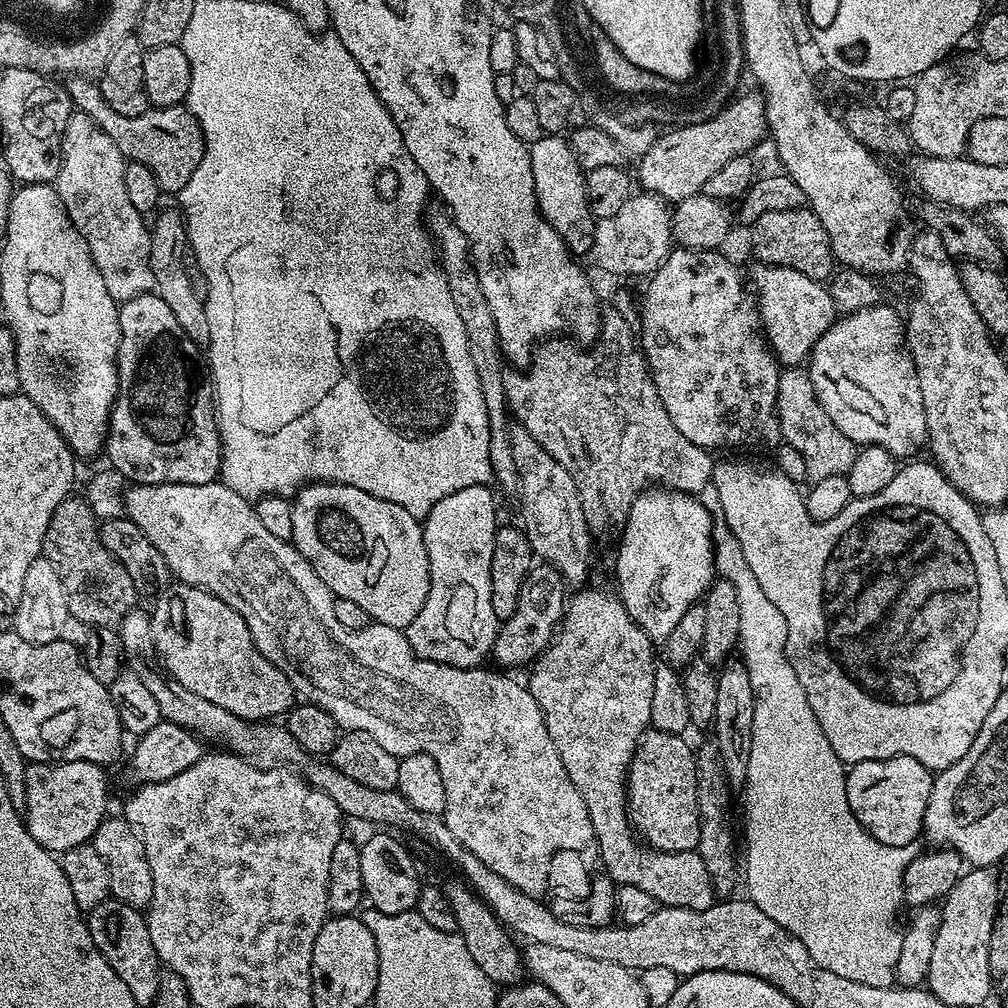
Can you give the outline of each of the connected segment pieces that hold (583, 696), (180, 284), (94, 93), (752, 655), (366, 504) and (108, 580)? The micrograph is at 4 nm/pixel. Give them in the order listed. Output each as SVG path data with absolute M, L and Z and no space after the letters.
M581 587L577 591L580 593L567 601L564 618L552 643L531 665L532 673L526 679L527 690L542 710L550 742L554 742L554 750L558 750L558 758L562 758L562 766L566 766L570 782L574 782L578 794L582 794L586 802L596 835L598 857L604 863L603 871L617 886L625 884L646 890L657 905L706 910L717 897L702 858L695 851L660 852L657 848L649 848L638 839L628 818L628 767L636 753L636 745L652 723L650 698L654 694L654 670L657 665L657 661L652 660L654 641L633 622L619 595L612 593L611 596L600 588L592 587Z
M179 211L162 212L155 217L156 225L153 223L150 228L152 234L150 270L154 270L156 283L154 292L162 298L162 302L166 302L166 306L170 306L174 318L178 318L178 326L186 330L189 338L198 345L206 346L210 342L210 322L206 318L204 301L198 298L198 294L194 294L194 289L190 286L190 277L186 274L186 260L190 256L190 245L184 217Z
M70 76L67 77L66 87L73 109L86 114L99 128L106 130L106 135L114 141L114 146L122 150L125 161L142 162L142 166L146 166L146 170L150 170L150 174L158 178L161 193L179 194L186 186L186 182L190 182L190 177L194 175L194 170L198 170L204 157L204 134L196 117L187 107L149 107L147 112L127 116L111 109L110 102L102 98L102 90L95 79L87 76Z
M709 486L704 489L702 503L713 518L712 553L716 563L716 576L730 582L730 586L734 586L734 591L738 594L738 618L740 619L738 652L739 655L744 655L742 667L748 671L750 690L753 691L754 696L754 730L750 742L750 766L746 770L742 789L742 795L744 795L744 844L748 847L748 865L745 868L743 865L742 872L743 875L744 872L748 875L747 899L751 900L754 906L758 906L758 910L762 910L762 914L774 918L774 922L778 922L778 926L782 926L790 934L794 934L794 938L798 938L802 942L802 946L806 946L806 950L810 950L810 958L814 958L814 962L818 962L818 966L826 966L826 970L834 970L834 974L842 974L842 978L850 978L850 982L866 982L866 986L882 986L883 988L893 987L896 963L898 954L902 950L902 942L900 936L897 935L895 926L892 925L892 915L895 914L896 907L900 904L900 896L902 900L905 895L904 871L918 854L917 849L912 846L907 848L886 846L882 842L878 842L878 838L870 835L858 822L858 818L854 818L854 814L850 810L850 802L846 802L846 765L838 758L838 754L834 754L826 734L822 734L822 726L818 726L818 718L814 718L810 698L806 698L806 690L802 690L802 682L798 682L798 674L794 674L794 666L790 666L790 658L786 650L786 638L788 637L786 618L782 618L778 606L774 606L774 602L770 602L770 598L766 598L762 586L758 586L758 577L754 574L754 570L750 570L750 562L746 562L746 554L742 554L742 546L738 546L738 538L734 538L730 526L726 526L722 514L722 502L718 502L715 488Z
M306 484L292 500L291 543L310 562L310 566L326 582L333 597L350 598L366 610L369 621L391 628L406 630L410 622L422 610L426 594L430 590L428 555L424 545L424 530L414 514L386 502L386 498L374 498L366 490L345 484Z
M72 494L56 507L50 518L50 526L46 526L42 556L43 559L52 563L54 570L58 570L58 578L62 578L62 586L66 590L68 615L78 618L78 622L87 624L89 629L111 628L119 625L120 621L124 619L124 615L137 607L138 590L134 586L134 582L130 582L130 574L126 574L124 567L102 546L100 524L87 499L80 497L79 500L76 494Z

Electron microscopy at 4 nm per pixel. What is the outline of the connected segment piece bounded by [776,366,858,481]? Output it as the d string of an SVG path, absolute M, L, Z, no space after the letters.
M788 366L781 371L776 395L776 422L779 439L794 446L794 450L802 454L809 481L843 476L848 473L850 466L854 466L857 444L846 438L846 434L842 434L842 430L834 426L834 422L830 422L814 394L808 373L803 367Z

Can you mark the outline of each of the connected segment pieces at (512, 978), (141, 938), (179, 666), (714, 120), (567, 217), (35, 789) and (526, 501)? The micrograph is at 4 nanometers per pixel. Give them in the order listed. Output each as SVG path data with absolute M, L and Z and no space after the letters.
M445 883L443 890L452 907L456 931L459 932L462 942L466 942L466 950L469 952L470 958L474 958L478 970L482 970L482 974L486 974L486 978L490 978L493 985L511 986L517 983L526 972L522 952L517 941L501 924L498 917L485 906L484 901L472 891L471 887L465 883L459 883Z
M109 898L87 913L86 927L91 947L103 954L105 965L126 986L130 999L138 1006L151 1006L154 994L158 994L162 965L154 950L154 942L150 942L145 913L121 900Z
M179 582L165 587L161 592L164 593L157 598L156 605L150 608L152 646L163 671L179 687L190 694L198 694L198 698L206 698L206 702L214 702L214 706L222 706L222 710L230 710L230 714L238 718L253 722L268 722L283 717L293 708L298 700L296 689L284 671L271 664L256 649L246 622L233 608L226 606L222 598L214 598L214 594Z
M755 91L748 92L745 96L737 95L735 99L731 102L727 103L720 112L709 115L707 118L700 118L700 121L697 124L684 124L681 128L672 128L668 133L657 135L656 141L654 142L654 146L650 146L650 150L646 150L646 154L642 157L639 157L638 164L640 164L640 180L638 176L638 184L640 184L645 193L651 194L653 196L659 196L661 200L665 202L675 202L677 200L685 200L686 198L690 198L691 196L698 196L703 193L704 187L706 186L706 182L713 176L717 170L722 170L722 166L726 166L726 162L730 162L734 158L738 158L739 156L748 156L751 153L751 148L756 148L760 144L760 139L765 139L766 133L768 132L768 119L766 118L766 114L764 113L764 96L757 94Z
M545 134L541 140L530 145L528 153L534 174L536 206L540 215L558 234L558 238L562 238L573 256L587 257L592 251L596 220L586 198L586 172L580 168L569 141L564 136Z
M81 760L29 763L25 767L26 800L22 809L22 823L40 848L49 854L63 854L74 846L91 841L109 811L108 780L104 772L101 765Z
M513 427L508 433L510 451L514 457L514 470L520 483L518 497L524 511L522 530L532 547L533 557L550 564L560 571L569 585L584 586L592 572L592 539L594 533L588 527L582 502L578 498L578 486L570 478L570 470L562 462L554 462L525 428Z

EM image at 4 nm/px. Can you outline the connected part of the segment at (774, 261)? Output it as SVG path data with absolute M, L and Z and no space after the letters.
M811 207L774 210L770 214L762 214L762 218L751 224L750 232L752 252L759 263L798 270L798 274L806 274L821 282L827 281L833 275L834 257L830 238L826 234L826 226L822 226L818 214L814 214Z

